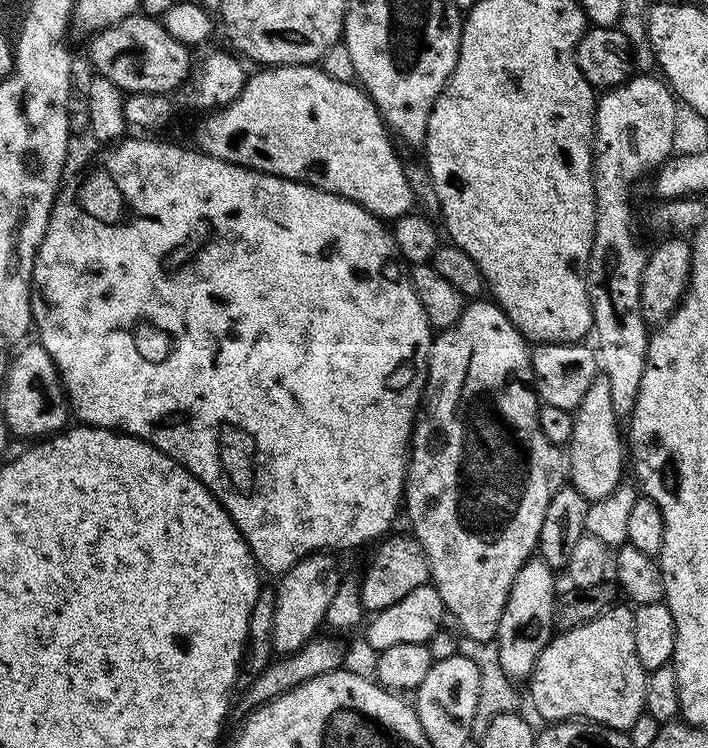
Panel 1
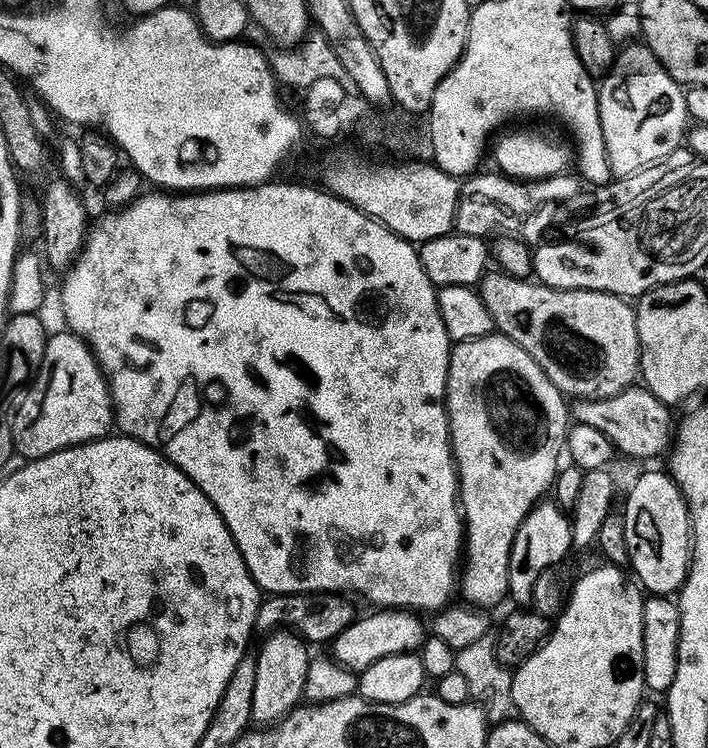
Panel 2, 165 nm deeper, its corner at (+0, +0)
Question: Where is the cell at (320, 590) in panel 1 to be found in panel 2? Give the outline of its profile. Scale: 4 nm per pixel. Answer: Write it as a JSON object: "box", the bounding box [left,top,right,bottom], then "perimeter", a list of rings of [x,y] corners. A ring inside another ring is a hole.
{"box":[252,630,310,726],"perimeter":[[[291,630],[267,633],[263,640],[265,642],[261,646],[260,652],[255,653],[257,673],[255,675],[252,720],[260,726],[271,726],[283,716],[287,716],[304,700],[310,648],[304,639]]]}

